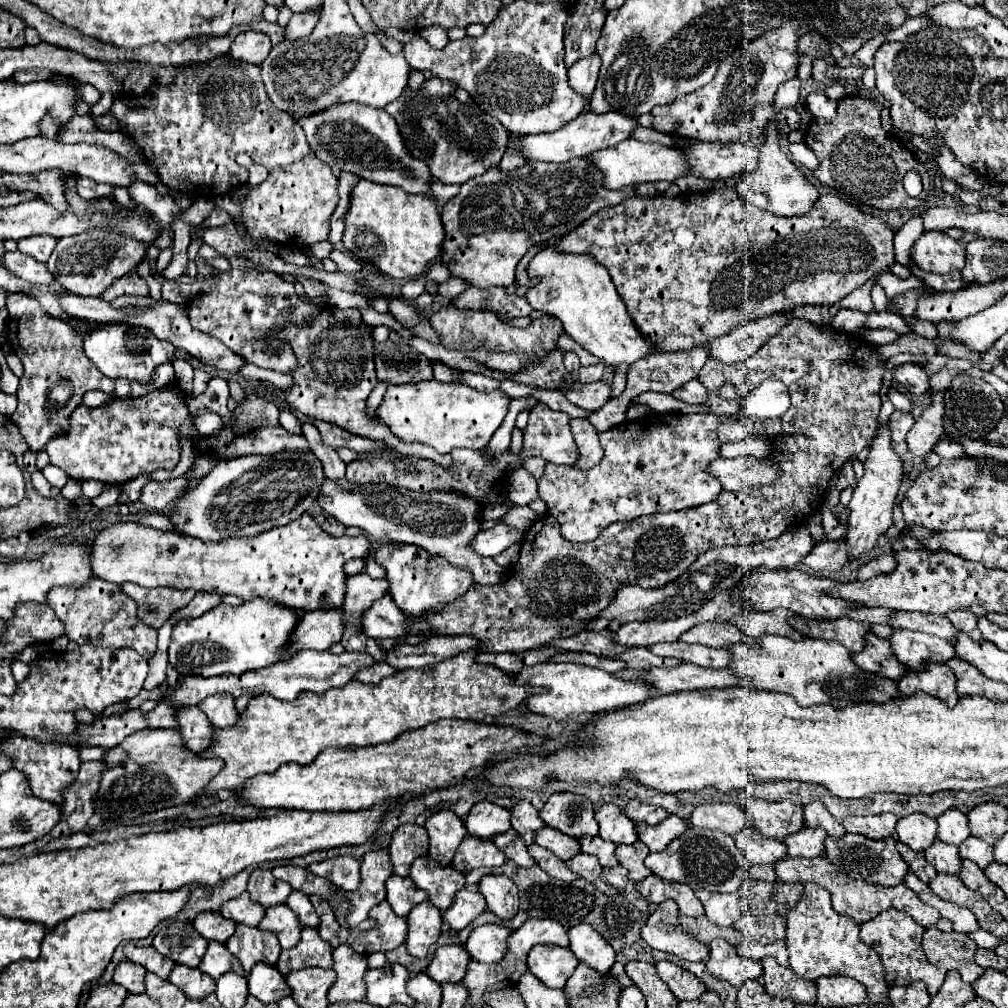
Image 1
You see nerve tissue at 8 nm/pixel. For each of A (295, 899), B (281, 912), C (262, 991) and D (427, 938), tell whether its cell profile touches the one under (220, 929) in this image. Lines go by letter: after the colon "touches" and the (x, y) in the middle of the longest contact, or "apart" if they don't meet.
A: apart
B: apart
C: apart
D: apart

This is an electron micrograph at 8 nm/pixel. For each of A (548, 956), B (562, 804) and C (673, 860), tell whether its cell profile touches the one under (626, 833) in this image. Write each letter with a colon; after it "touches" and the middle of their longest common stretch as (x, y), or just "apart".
A: apart
B: touches (596, 821)
C: apart

